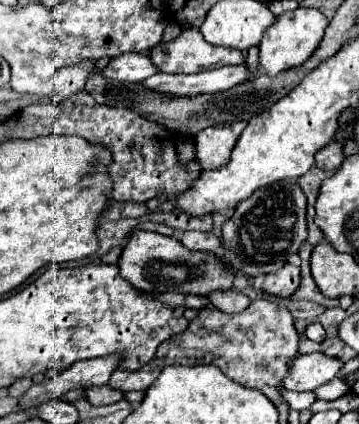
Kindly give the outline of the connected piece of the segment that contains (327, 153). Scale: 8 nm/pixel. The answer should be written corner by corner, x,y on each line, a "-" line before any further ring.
329,142
327,146
323,146
317,154
315,154
315,166
323,168
323,170
337,170
343,162
343,152
341,146
337,142

